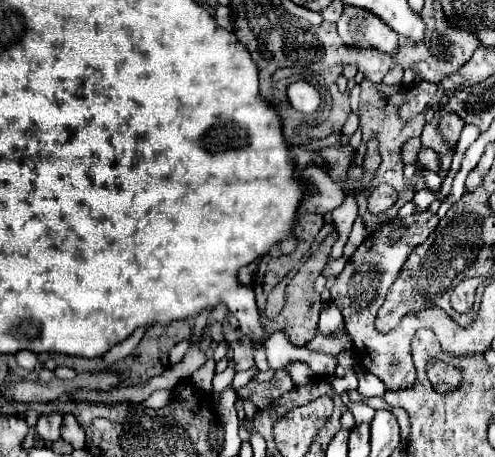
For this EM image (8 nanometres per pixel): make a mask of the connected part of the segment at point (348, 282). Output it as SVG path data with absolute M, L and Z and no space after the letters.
M419 211L411 217L401 219L401 223L407 225L407 233L399 241L393 241L389 237L397 229L397 225L385 225L381 231L369 235L355 251L355 255L347 261L345 269L339 273L335 285L331 287L331 301L339 307L339 311L345 317L345 327L355 343L361 367L377 375L385 383L387 391L409 387L415 381L415 367L411 361L411 347L409 347L411 337L407 329L403 329L403 325L399 325L389 335L379 333L375 329L375 315L385 301L387 289L399 277L399 271L407 261L409 253L429 237L429 233L437 227L439 219L429 211Z

